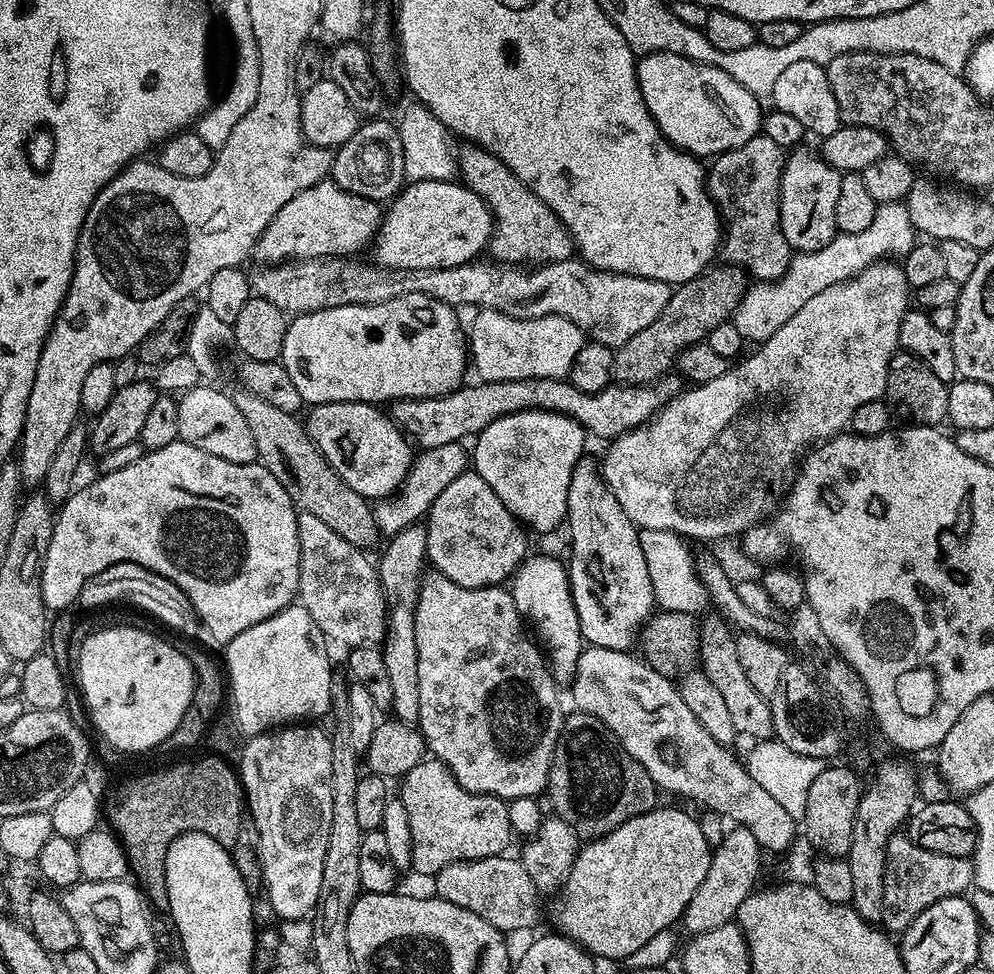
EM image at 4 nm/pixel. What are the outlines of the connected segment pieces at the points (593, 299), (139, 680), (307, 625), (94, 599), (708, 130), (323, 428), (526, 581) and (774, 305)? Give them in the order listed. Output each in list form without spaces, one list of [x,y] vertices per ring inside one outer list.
[[[325,258],[322,260],[294,260],[282,264],[260,266],[255,273],[251,273],[252,291],[266,302],[274,302],[278,310],[289,314],[303,314],[317,312],[323,308],[346,306],[347,304],[381,304],[406,294],[426,294],[444,304],[461,306],[460,304],[476,304],[477,309],[489,308],[498,310],[507,316],[529,320],[543,316],[565,316],[574,326],[582,329],[588,340],[597,340],[613,350],[620,348],[638,330],[646,330],[662,310],[666,310],[666,302],[670,302],[674,291],[673,285],[655,280],[631,276],[621,272],[600,272],[591,268],[579,258],[542,264],[536,267],[505,266],[499,262],[473,262],[454,266],[453,268],[435,268],[434,270],[414,270],[413,272],[398,272],[385,270],[375,263],[355,264],[355,259]]]
[[[120,624],[117,628],[100,628],[84,640],[80,648],[80,688],[83,706],[91,719],[93,729],[104,735],[108,744],[120,752],[148,752],[160,743],[171,741],[178,722],[186,714],[192,701],[196,675],[187,651],[175,648],[168,640],[147,632],[144,628],[131,628]]]
[[[289,606],[278,614],[266,618],[266,622],[258,622],[258,626],[250,626],[250,630],[242,630],[238,638],[234,638],[226,646],[228,652],[228,668],[226,664],[226,680],[230,685],[230,704],[236,707],[234,723],[245,737],[251,738],[261,732],[275,730],[293,722],[308,722],[311,716],[329,715],[332,707],[332,664],[328,661],[326,637],[310,618],[305,608]]]
[[[124,561],[111,564],[106,570],[92,576],[77,587],[76,602],[84,608],[100,608],[114,602],[150,606],[152,611],[164,614],[165,620],[179,628],[182,633],[192,638],[205,635],[204,624],[197,618],[196,611],[186,598],[185,592],[179,590],[178,586],[168,579],[149,571],[148,568],[138,566],[137,563]]]
[[[652,52],[649,56],[640,56],[636,62],[636,77],[642,98],[659,126],[660,133],[670,144],[681,152],[689,152],[697,158],[715,158],[721,152],[734,150],[758,135],[762,128],[761,101],[746,86],[738,86],[730,74],[718,70],[699,60],[691,60],[669,52]]]
[[[362,402],[314,404],[307,411],[308,420],[303,425],[314,446],[358,494],[379,502],[393,495],[404,483],[412,469],[414,448],[387,411]]]
[[[531,556],[521,563],[511,577],[510,591],[514,598],[514,606],[519,610],[521,617],[527,621],[531,631],[539,637],[542,644],[544,639],[543,647],[547,652],[546,659],[551,667],[552,676],[557,685],[564,686],[576,673],[578,658],[586,644],[578,626],[578,612],[574,610],[574,600],[570,594],[568,569],[563,559]]]
[[[907,203],[879,205],[874,214],[874,222],[870,222],[867,230],[862,230],[858,234],[841,232],[822,250],[795,253],[792,261],[789,262],[789,268],[777,280],[753,283],[745,290],[744,297],[733,310],[730,322],[736,327],[738,334],[744,336],[745,341],[763,342],[766,338],[770,338],[770,334],[774,334],[774,330],[778,330],[778,326],[782,326],[782,322],[790,322],[790,318],[794,318],[794,314],[798,314],[798,310],[802,310],[802,306],[806,306],[806,302],[810,302],[810,298],[814,298],[814,294],[822,294],[822,290],[826,290],[826,286],[844,284],[862,270],[866,270],[871,264],[881,263],[885,258],[904,257],[911,250],[913,244],[917,243],[917,240],[918,233],[910,222]]]

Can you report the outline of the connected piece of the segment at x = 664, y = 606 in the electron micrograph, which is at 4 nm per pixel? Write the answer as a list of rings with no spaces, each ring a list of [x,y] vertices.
[[[649,528],[639,529],[640,545],[642,555],[646,558],[646,574],[650,574],[650,586],[654,590],[656,608],[665,612],[690,612],[700,614],[708,608],[710,601],[706,586],[700,580],[697,557],[692,557],[689,541],[685,537],[679,536],[677,532],[670,530],[650,530]]]

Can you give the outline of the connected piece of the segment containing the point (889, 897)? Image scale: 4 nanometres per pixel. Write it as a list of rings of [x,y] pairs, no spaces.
[[[906,834],[891,836],[888,839],[888,869],[882,898],[883,927],[902,934],[908,929],[910,922],[914,922],[914,918],[918,918],[918,914],[926,910],[926,906],[934,906],[934,902],[942,898],[964,896],[967,888],[971,889],[973,884],[972,861],[969,857],[934,854],[918,846]]]

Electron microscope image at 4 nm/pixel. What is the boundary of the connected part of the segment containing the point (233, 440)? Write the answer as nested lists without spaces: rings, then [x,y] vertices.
[[[204,387],[190,388],[179,397],[176,415],[179,439],[185,440],[190,446],[198,446],[198,450],[206,450],[206,454],[214,454],[214,458],[226,458],[226,462],[253,463],[257,459],[254,437],[246,424],[246,419],[238,412],[231,395],[228,392],[219,392],[216,388]]]

